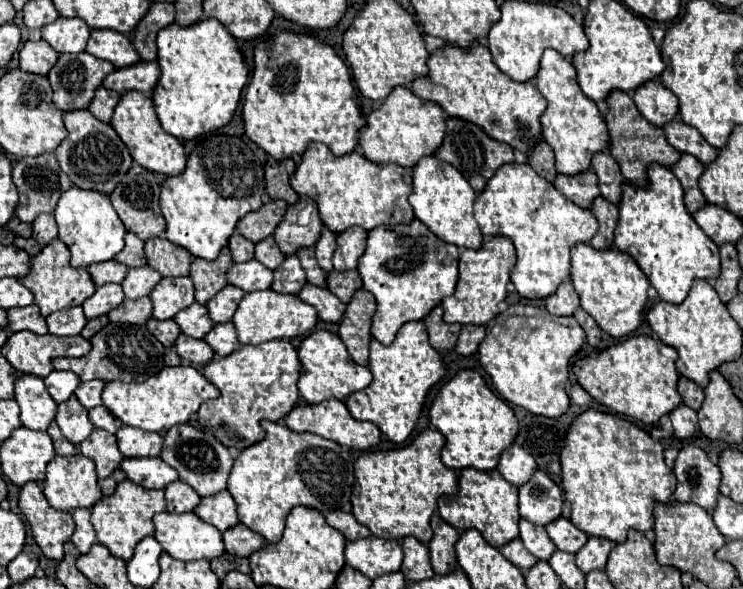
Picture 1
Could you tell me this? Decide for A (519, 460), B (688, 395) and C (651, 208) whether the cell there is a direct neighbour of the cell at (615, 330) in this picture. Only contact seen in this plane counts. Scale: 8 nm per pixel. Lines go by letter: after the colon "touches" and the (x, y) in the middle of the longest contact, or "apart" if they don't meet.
A: apart
B: apart
C: touches (636, 263)

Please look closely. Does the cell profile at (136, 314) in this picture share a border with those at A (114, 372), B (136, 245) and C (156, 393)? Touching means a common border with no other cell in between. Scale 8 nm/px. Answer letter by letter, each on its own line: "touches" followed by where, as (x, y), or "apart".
A: touches (128, 323)
B: apart
C: apart

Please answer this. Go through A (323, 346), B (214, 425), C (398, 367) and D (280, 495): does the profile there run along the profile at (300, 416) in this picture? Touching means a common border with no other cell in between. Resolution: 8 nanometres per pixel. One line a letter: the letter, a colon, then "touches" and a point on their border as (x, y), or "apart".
A: touches (323, 401)
B: touches (290, 410)
C: touches (363, 420)
D: touches (321, 436)

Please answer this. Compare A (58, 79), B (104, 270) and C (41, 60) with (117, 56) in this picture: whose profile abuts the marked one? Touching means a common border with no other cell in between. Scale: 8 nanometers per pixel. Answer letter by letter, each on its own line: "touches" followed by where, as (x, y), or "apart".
A: touches (101, 59)
B: apart
C: apart

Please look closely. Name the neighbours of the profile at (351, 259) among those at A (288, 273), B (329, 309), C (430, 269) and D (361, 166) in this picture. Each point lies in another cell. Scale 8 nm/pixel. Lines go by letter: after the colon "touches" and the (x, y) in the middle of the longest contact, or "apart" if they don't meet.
A: apart
B: apart
C: touches (363, 250)
D: touches (353, 226)

